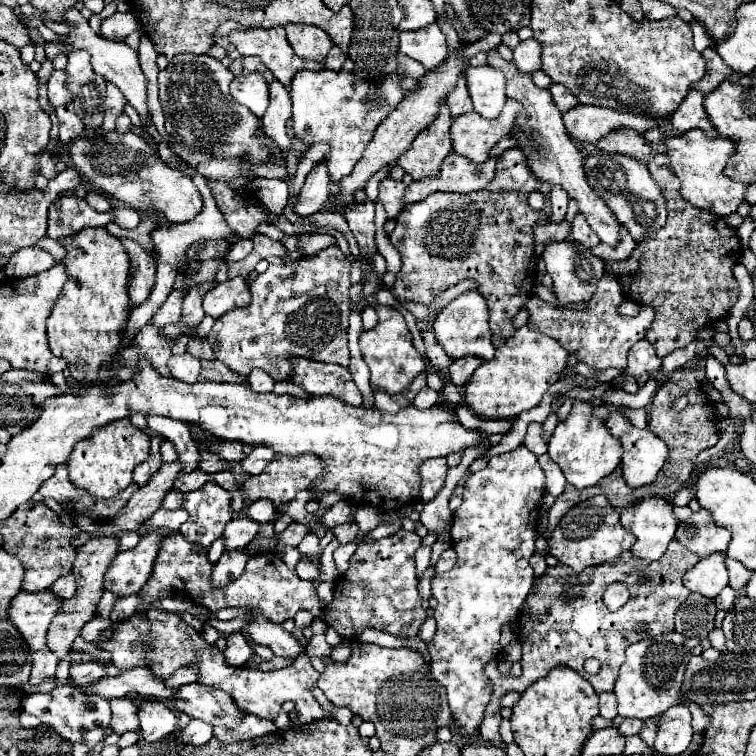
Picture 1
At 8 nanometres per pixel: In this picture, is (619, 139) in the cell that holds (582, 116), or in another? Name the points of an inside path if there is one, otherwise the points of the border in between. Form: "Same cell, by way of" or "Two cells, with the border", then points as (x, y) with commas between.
Two cells, with the border (593, 145), (610, 132), (621, 127), (633, 128), (636, 132), (641, 133)

